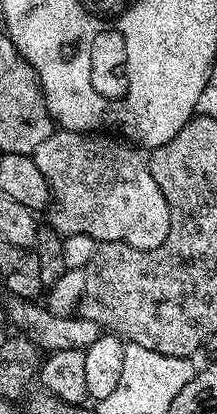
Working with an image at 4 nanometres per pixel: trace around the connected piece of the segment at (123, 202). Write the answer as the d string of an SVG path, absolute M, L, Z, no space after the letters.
M56 131L32 154L50 188L49 228L67 237L88 235L99 243L119 241L137 249L160 247L168 239L170 208L164 191L152 179L147 158L113 136L98 136L102 135Z

